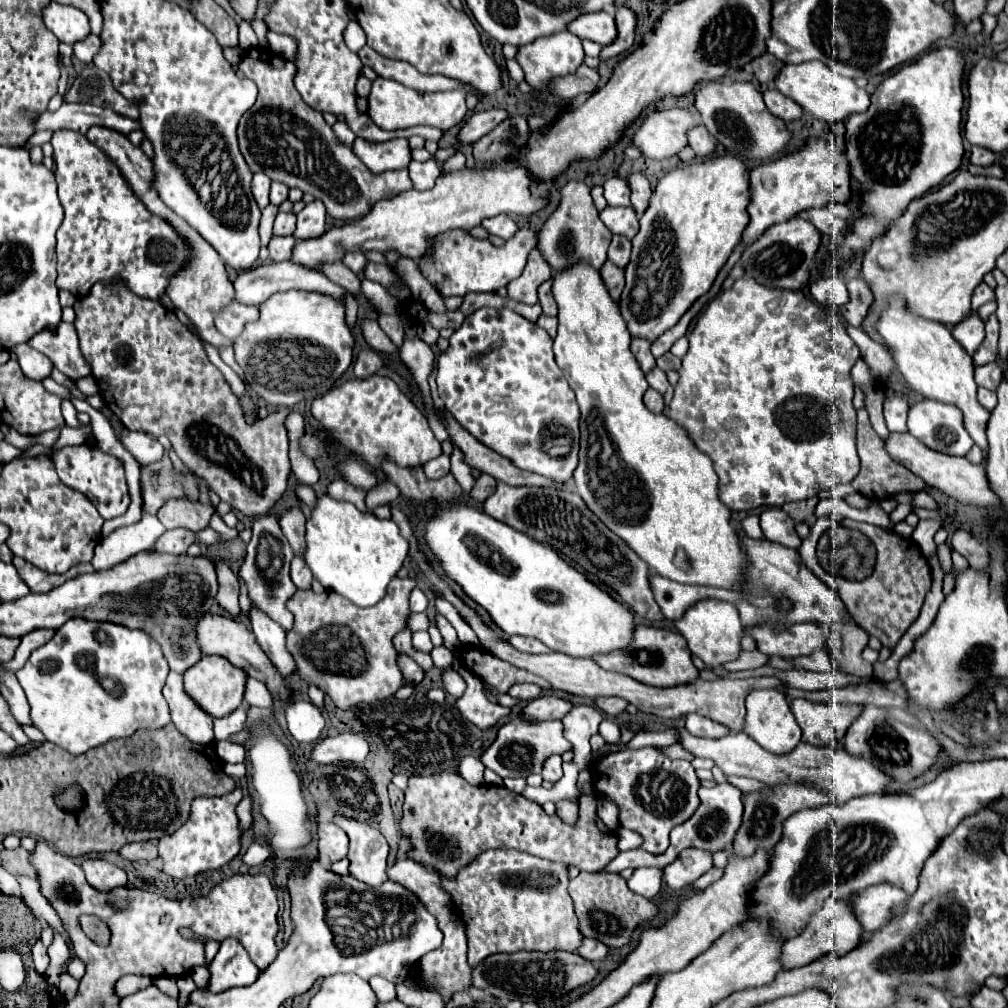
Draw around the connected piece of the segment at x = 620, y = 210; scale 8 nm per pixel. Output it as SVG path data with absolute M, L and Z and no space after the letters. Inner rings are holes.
M606 207L600 213L600 219L614 235L624 235L626 239L632 239L638 231L638 217L632 211L632 207Z

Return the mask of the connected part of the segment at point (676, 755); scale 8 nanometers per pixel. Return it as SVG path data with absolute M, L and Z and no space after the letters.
M672 745L672 747L664 749L664 753L666 753L670 759L686 759L686 761L692 761L692 759L694 759L694 755L688 753L682 745Z

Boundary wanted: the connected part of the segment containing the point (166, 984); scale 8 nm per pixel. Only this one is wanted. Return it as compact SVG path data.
M158 977L152 981L158 989L162 989L164 993L168 993L170 997L178 997L178 985L176 985L176 977Z

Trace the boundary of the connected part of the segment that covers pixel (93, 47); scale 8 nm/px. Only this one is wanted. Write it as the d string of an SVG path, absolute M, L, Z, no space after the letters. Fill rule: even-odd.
M90 33L86 39L74 43L74 55L84 63L92 63L92 57L96 55L98 49L100 49L100 37L94 33Z

